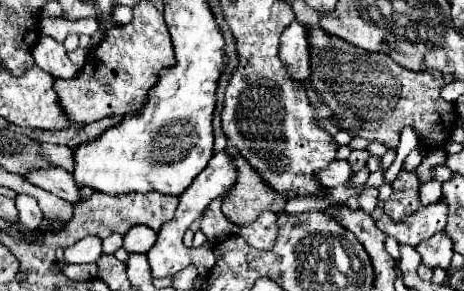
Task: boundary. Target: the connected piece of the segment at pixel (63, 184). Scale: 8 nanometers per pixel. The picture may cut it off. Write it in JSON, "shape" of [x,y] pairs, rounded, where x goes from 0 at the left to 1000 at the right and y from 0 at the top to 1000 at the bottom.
{"shape":[[[103,577],[103,584],[82,584],[69,591],[65,605],[56,605],[56,619],[65,619],[69,632],[82,632],[86,646],[116,660],[121,674],[164,701],[172,687],[185,687],[172,667],[172,639],[164,632],[164,619],[155,619],[155,598],[147,598],[138,577]]]}

